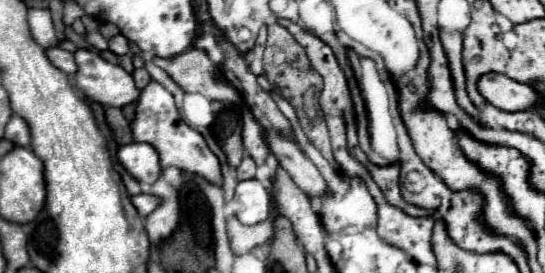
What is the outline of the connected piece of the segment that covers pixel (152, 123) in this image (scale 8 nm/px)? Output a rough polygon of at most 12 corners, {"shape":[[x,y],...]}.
{"shape":[[157,81],[129,121],[161,167],[221,185],[219,159]]}

